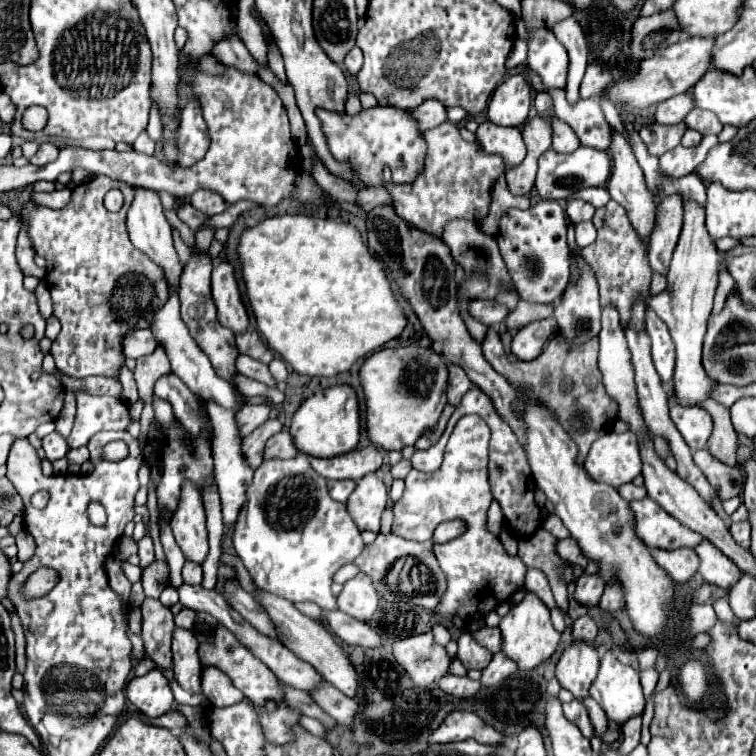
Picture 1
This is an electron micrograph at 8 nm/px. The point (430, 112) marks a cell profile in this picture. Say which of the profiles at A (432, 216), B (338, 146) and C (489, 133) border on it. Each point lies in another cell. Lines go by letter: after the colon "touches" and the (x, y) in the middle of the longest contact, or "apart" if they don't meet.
A: touches (434, 127)
B: touches (414, 121)
C: apart

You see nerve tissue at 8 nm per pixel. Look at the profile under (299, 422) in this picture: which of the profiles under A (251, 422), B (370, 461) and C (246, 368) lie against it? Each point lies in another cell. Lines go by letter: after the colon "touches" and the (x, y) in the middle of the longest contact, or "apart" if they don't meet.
A: apart
B: touches (333, 456)
C: apart

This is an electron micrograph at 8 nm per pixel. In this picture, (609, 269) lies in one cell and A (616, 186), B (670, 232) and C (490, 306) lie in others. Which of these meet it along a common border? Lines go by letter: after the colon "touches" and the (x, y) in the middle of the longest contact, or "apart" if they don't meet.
A: touches (629, 218)
B: touches (647, 256)
C: apart

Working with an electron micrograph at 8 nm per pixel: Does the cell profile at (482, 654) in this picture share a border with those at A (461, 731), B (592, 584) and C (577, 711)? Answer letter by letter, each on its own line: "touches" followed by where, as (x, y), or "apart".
A: apart
B: apart
C: apart

